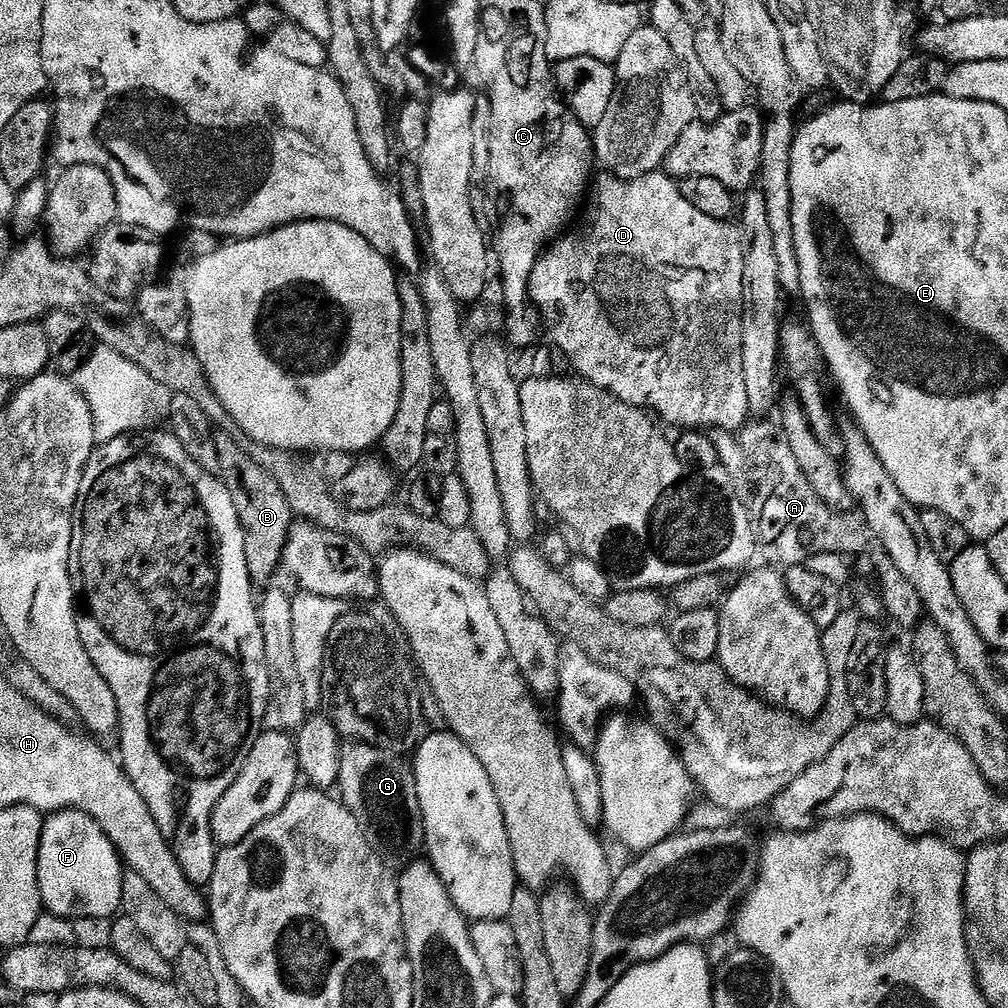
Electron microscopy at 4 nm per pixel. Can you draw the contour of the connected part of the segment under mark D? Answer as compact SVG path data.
M660 170L646 174L637 180L619 180L617 176L611 174L597 175L587 193L586 208L587 204L588 213L584 216L584 224L578 225L576 229L573 227L567 234L561 235L541 255L530 274L528 291L528 299L540 312L545 329L554 338L552 339L554 344L561 347L569 358L575 375L606 390L612 396L617 396L630 406L658 410L665 425L677 424L677 429L680 430L721 428L727 432L734 432L743 428L749 423L750 413L747 406L745 379L742 376L744 246L741 233L731 223L706 218L706 214L694 210L694 206L690 206L690 202L682 198L679 183L671 176L665 176Z

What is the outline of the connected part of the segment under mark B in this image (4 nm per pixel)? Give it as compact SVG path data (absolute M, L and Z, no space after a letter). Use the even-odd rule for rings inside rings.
M222 431L215 433L218 450L218 473L224 481L226 490L230 490L230 498L234 498L234 506L238 510L240 525L244 531L244 549L246 550L246 566L252 579L253 585L268 586L273 583L272 575L281 571L284 558L284 547L287 542L287 535L294 521L290 502L286 502L286 494L282 494L282 486L270 478L230 434Z

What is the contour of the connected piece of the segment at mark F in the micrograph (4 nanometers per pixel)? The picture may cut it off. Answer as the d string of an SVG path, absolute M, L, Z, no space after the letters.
M65 810L45 819L38 850L38 886L40 903L49 913L73 922L115 917L121 911L125 871L108 835L85 812Z

